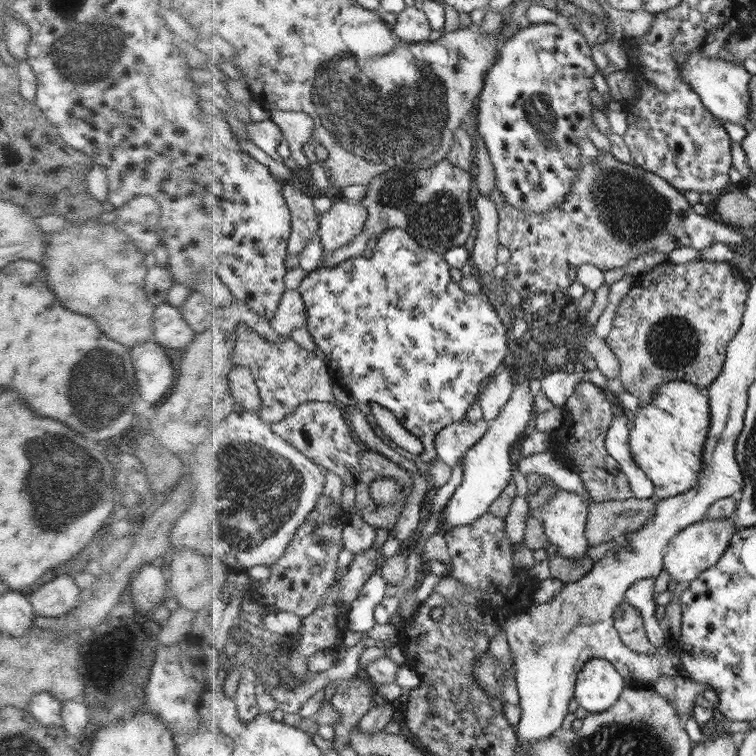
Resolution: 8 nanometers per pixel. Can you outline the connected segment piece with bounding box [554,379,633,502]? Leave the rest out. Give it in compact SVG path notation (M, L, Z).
M582 379L569 400L569 408L572 413L566 412L566 423L554 430L561 428L563 430L560 430L560 434L566 434L564 440L568 446L566 462L580 476L589 496L596 502L632 497L627 476L612 455L607 452L605 446L607 430L610 428L614 414L603 390L591 381Z

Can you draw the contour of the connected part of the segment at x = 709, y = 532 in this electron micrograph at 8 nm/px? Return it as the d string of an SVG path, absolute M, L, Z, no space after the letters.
M734 514L725 519L707 519L704 517L698 523L684 528L675 538L670 540L663 556L663 570L668 571L672 583L691 583L698 578L701 572L719 562L737 531Z

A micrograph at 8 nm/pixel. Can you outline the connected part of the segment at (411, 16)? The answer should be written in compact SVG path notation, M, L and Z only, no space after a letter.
M408 7L398 15L394 26L396 34L408 43L426 42L432 34L432 24L428 21L426 12L416 7Z

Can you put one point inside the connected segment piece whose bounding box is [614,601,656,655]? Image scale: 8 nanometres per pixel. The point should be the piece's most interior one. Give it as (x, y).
(628, 622)

